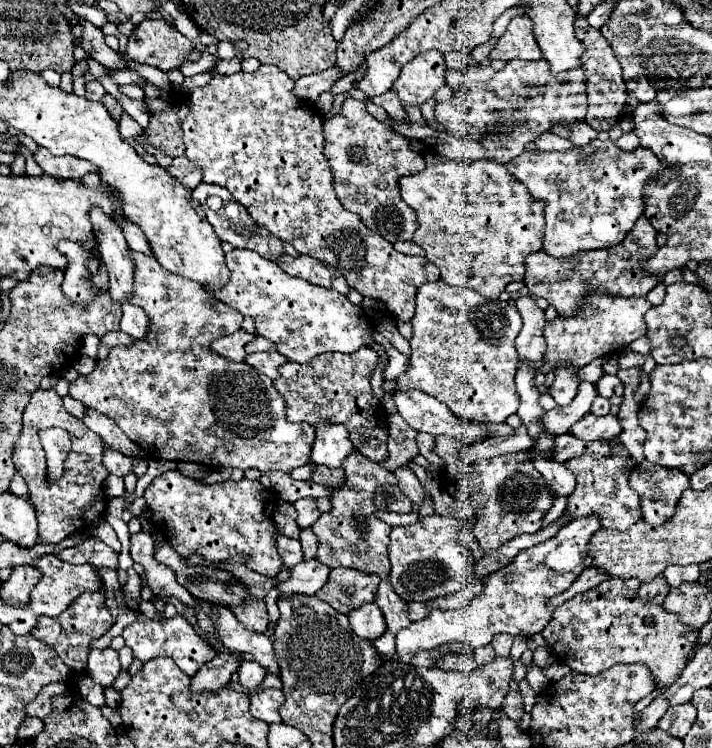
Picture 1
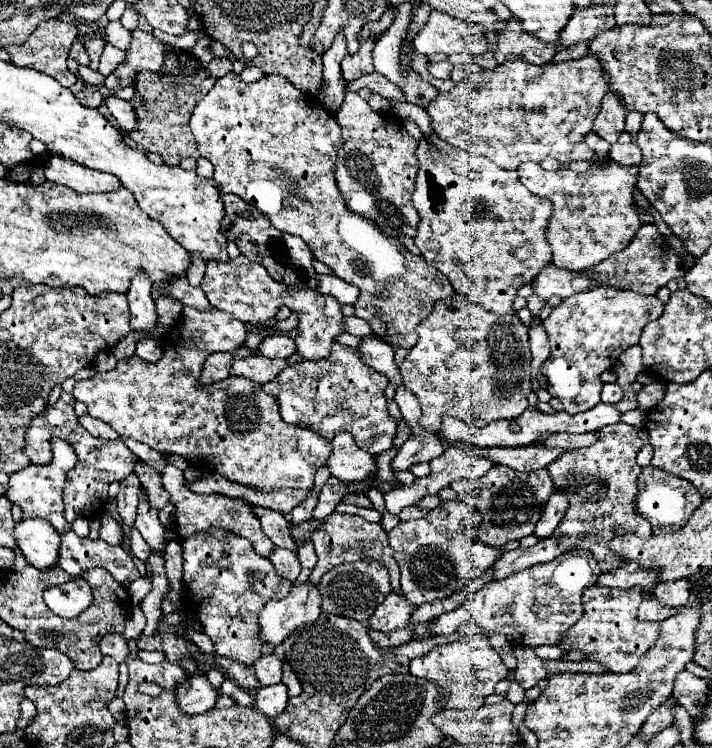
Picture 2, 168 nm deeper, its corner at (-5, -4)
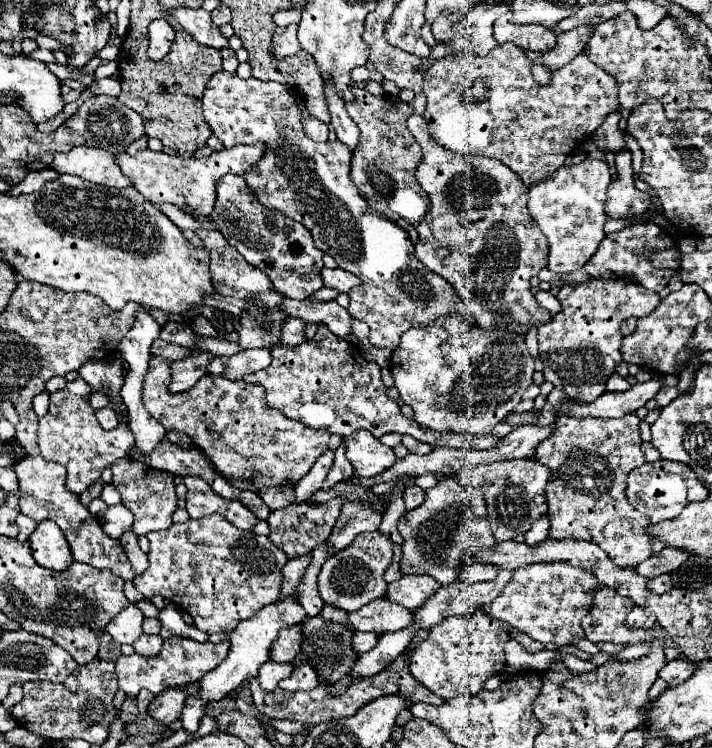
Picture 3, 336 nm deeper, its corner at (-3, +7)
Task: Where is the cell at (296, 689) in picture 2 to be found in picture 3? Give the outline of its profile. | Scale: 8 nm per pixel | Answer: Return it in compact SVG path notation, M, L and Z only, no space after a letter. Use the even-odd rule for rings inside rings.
M303 660L295 662L293 674L291 678L285 678L279 682L279 688L283 690L291 690L291 692L299 692L299 690L313 690L317 686L317 674L313 672L313 668L309 664L305 664Z

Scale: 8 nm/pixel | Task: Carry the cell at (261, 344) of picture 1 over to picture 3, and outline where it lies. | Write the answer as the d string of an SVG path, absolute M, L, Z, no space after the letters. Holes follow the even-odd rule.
M287 318L281 328L281 344L299 346L305 340L305 322L301 318Z

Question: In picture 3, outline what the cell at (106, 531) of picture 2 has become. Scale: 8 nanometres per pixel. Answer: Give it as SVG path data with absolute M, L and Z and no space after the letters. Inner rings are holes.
M117 504L117 506L109 506L107 512L103 514L101 528L107 536L119 538L127 528L131 528L131 522L133 522L131 512L123 504Z

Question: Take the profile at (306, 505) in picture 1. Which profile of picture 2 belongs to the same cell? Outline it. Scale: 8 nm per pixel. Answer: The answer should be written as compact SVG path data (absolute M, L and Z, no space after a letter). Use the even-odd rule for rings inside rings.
M329 477L329 481L323 485L317 507L313 511L315 519L325 519L335 511L335 507L341 503L341 499L347 495L347 485L341 483L337 477Z

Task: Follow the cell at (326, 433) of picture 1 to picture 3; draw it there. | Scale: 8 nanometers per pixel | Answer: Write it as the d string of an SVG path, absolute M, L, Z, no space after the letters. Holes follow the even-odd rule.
M355 430L351 436L343 438L343 442L347 444L347 460L357 476L377 476L397 460L393 450L383 446L367 430Z

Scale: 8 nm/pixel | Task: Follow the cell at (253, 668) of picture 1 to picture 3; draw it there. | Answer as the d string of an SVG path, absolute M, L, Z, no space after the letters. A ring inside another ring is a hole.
M299 626L285 628L279 632L275 644L271 646L271 660L275 662L291 662L299 654L301 646L301 630Z

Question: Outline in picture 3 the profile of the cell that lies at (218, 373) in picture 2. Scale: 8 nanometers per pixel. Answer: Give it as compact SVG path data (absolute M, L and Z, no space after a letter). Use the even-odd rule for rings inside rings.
M193 350L187 358L171 364L171 392L185 392L189 390L199 378L207 374L207 364L215 356L203 350Z

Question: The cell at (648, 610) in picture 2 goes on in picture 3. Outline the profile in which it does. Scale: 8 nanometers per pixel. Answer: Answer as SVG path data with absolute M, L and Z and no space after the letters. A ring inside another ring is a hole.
M635 606L631 610L631 614L627 616L627 626L633 626L633 628L653 628L655 624L657 624L655 616L643 612L643 608L639 608L639 606Z

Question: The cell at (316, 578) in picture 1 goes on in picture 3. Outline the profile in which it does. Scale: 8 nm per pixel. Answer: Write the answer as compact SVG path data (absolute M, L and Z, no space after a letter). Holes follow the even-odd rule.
M293 594L293 596L287 596L287 598L275 602L275 604L267 606L267 608L261 608L249 620L239 622L237 628L229 634L231 648L229 648L227 658L215 670L211 670L209 674L205 674L201 678L201 682L199 682L201 692L197 696L189 696L189 700L185 702L185 708L183 708L183 714L181 714L183 728L189 730L189 732L195 732L199 728L199 720L205 716L205 704L209 700L221 700L229 692L237 690L247 678L257 676L261 664L265 664L269 660L269 650L271 650L271 644L277 638L279 630L299 624L301 620L305 620L305 616L307 614L303 612L303 608L299 608L299 600L295 600L295 594Z

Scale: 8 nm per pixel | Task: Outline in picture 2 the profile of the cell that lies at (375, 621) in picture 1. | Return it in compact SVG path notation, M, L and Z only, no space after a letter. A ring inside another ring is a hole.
M391 591L369 619L369 627L375 631L395 631L409 625L409 619L415 609L417 605L409 603L403 595Z

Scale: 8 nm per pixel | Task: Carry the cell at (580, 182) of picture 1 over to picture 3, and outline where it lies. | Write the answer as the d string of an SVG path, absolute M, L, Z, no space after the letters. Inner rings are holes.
M583 160L575 166L561 166L551 176L535 182L529 190L529 212L549 240L549 264L555 274L571 274L585 266L585 262L599 248L605 238L607 188L611 184L605 160Z

